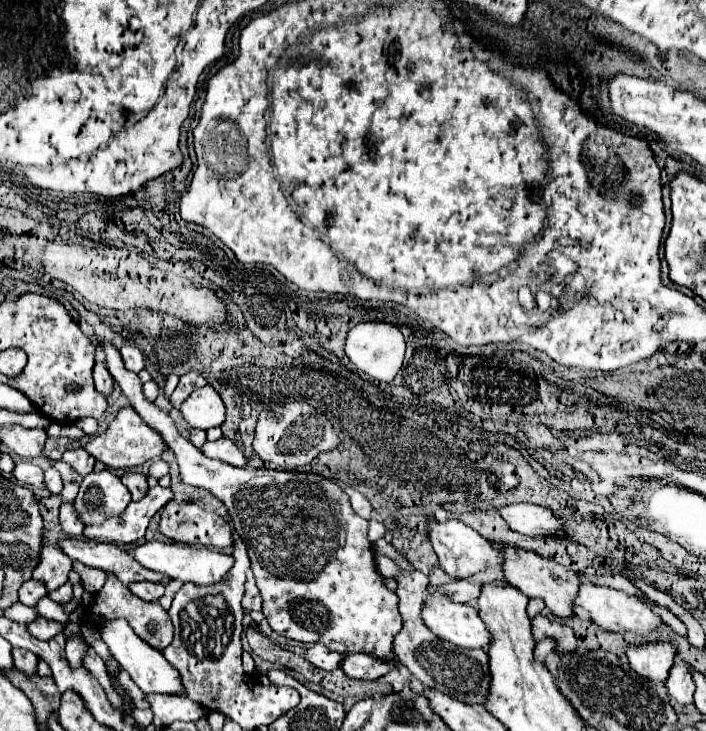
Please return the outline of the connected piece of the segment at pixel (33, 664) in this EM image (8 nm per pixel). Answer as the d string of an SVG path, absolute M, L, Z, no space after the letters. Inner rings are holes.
M13 648L13 662L15 662L15 666L17 666L21 672L25 672L27 676L29 676L29 674L31 674L31 676L37 674L37 662L39 662L39 658L37 658L35 654L31 654L29 650L17 650L17 648Z

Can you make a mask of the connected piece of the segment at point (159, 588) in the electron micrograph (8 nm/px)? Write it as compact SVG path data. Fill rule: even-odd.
M135 582L129 588L135 596L139 596L141 600L147 600L147 602L159 600L165 592L165 586L161 582Z

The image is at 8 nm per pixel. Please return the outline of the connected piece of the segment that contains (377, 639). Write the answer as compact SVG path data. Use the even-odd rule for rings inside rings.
M103 342L99 346L107 356L107 368L113 380L121 386L123 394L131 400L135 412L151 428L155 428L163 436L165 444L173 450L181 470L181 480L185 484L209 490L229 508L233 526L241 534L247 546L251 558L251 570L255 574L257 586L263 596L263 614L269 626L281 636L299 642L313 642L313 644L321 642L335 652L367 652L381 658L393 656L391 652L393 638L403 628L403 618L399 618L399 610L397 610L397 594L385 588L383 576L377 572L373 562L373 546L367 540L369 524L365 518L357 516L351 510L347 494L333 480L321 474L287 472L287 470L271 470L271 468L247 470L247 468L235 468L225 462L207 458L205 454L201 454L199 448L195 448L187 438L183 438L177 432L173 420L165 412L161 412L155 404L145 400L143 386L137 374L125 370L119 350Z

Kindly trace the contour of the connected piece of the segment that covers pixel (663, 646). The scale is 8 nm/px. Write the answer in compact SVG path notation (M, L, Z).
M659 642L641 648L629 648L627 658L631 668L643 678L653 682L665 682L669 676L669 668L673 666L675 646L667 642Z

